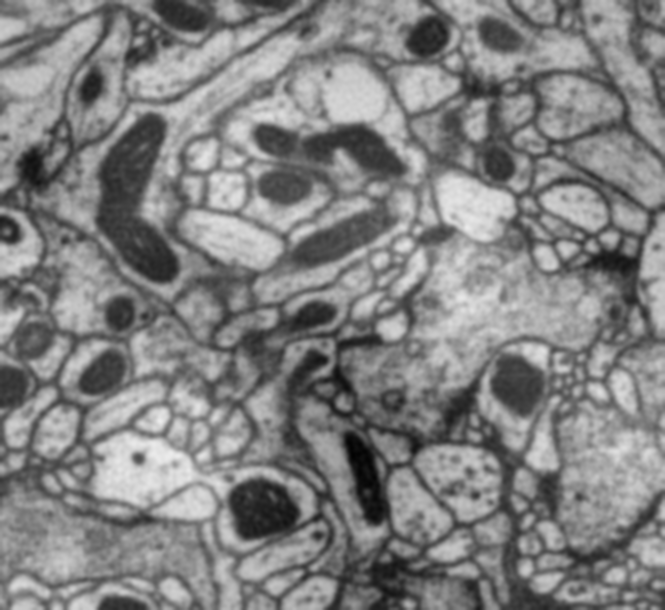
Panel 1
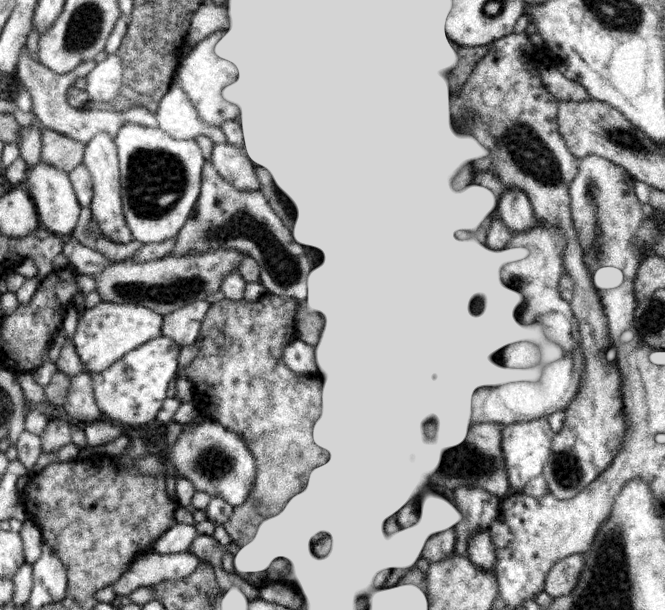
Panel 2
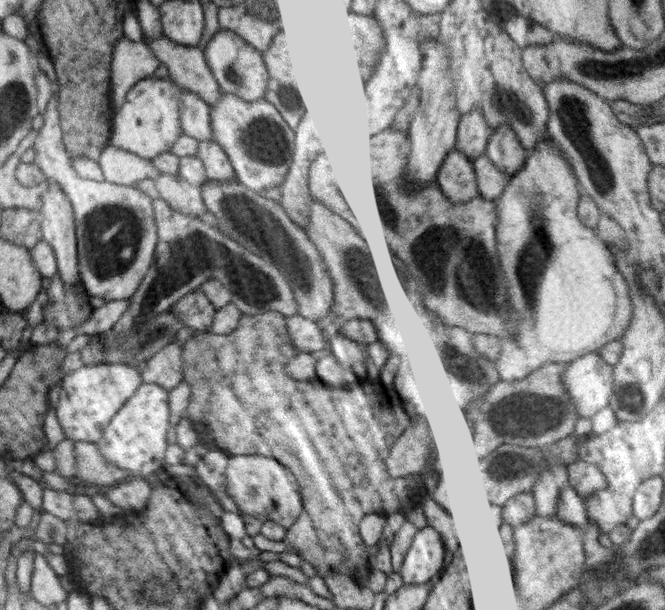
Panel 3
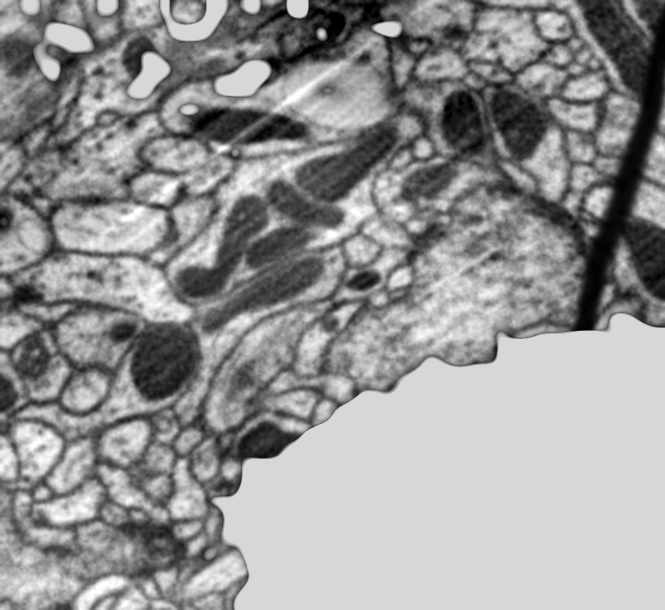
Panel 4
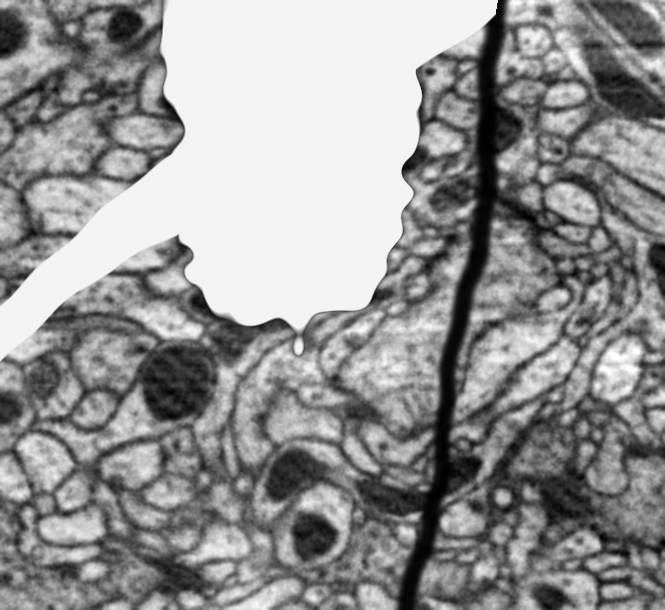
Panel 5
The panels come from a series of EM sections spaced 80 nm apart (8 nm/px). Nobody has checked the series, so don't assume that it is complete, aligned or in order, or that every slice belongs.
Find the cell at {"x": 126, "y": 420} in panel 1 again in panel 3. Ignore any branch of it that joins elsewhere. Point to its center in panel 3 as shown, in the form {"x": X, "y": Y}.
{"x": 187, "y": 67}

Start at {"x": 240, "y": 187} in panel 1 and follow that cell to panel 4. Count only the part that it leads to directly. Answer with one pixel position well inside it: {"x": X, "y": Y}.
{"x": 191, "y": 215}

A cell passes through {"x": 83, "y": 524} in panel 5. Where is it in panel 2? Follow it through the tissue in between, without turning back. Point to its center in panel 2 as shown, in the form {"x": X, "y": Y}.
{"x": 208, "y": 16}

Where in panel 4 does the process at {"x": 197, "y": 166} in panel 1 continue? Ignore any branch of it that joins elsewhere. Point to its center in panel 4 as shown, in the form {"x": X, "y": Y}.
{"x": 171, "y": 153}

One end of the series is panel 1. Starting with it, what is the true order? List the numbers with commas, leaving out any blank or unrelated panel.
1, 2, 3, 4, 5

